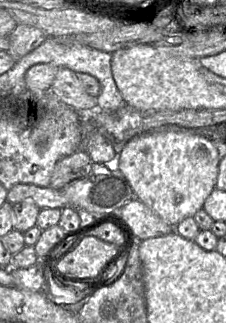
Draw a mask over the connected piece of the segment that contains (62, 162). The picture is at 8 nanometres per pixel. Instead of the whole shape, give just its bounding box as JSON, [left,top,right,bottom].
[49,151,92,189]

